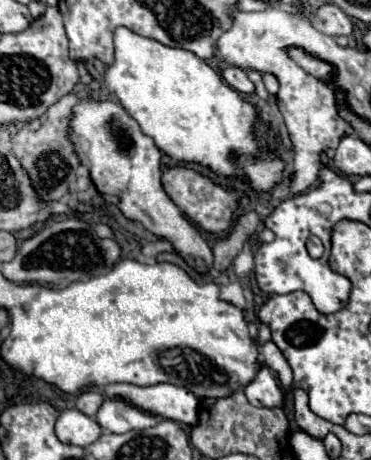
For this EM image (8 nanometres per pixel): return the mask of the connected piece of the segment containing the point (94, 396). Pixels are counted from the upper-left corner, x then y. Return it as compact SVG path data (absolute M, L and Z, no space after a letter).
M84 391L78 399L76 399L76 409L82 411L88 417L94 417L96 411L100 409L104 397L98 391Z

